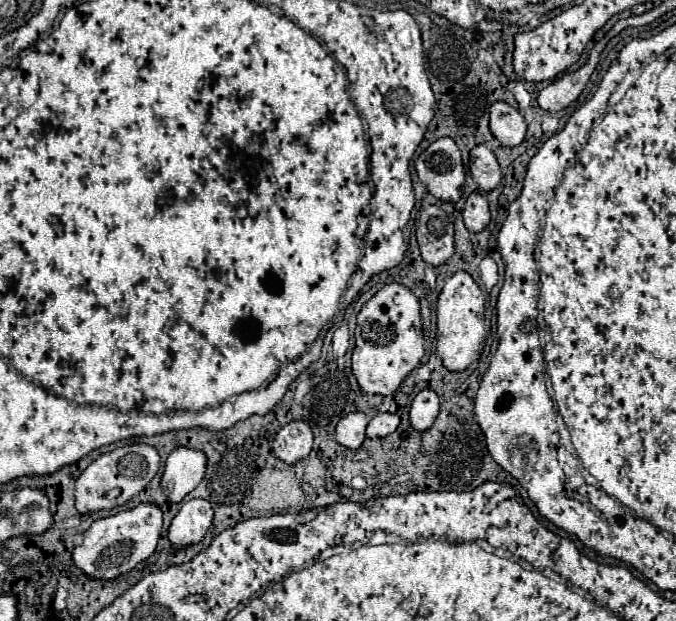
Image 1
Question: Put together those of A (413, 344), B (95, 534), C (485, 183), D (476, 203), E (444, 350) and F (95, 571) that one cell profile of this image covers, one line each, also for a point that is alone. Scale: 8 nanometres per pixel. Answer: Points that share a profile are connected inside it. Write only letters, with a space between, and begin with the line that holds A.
A
B F
C
D
E

